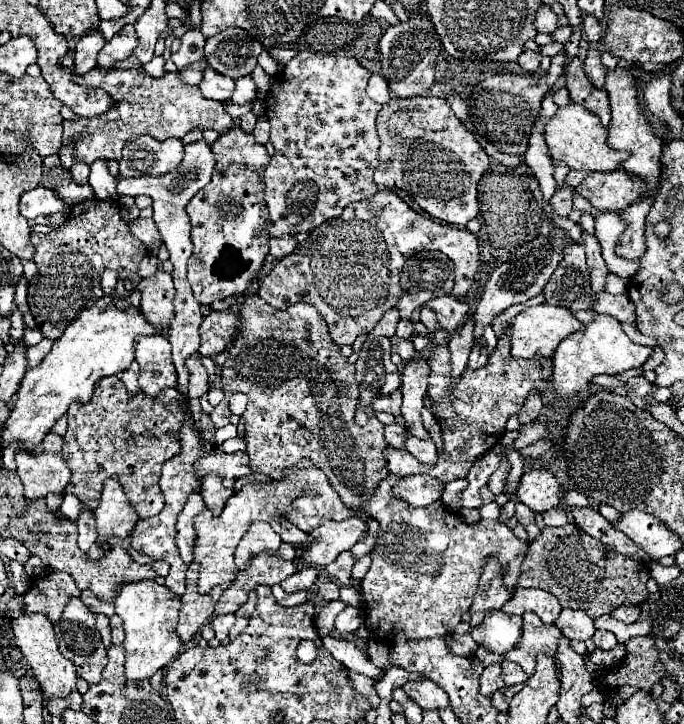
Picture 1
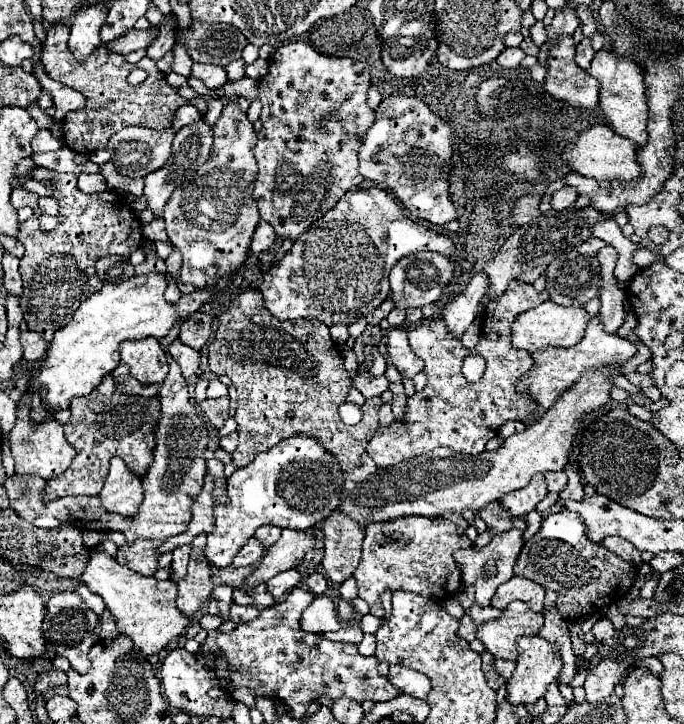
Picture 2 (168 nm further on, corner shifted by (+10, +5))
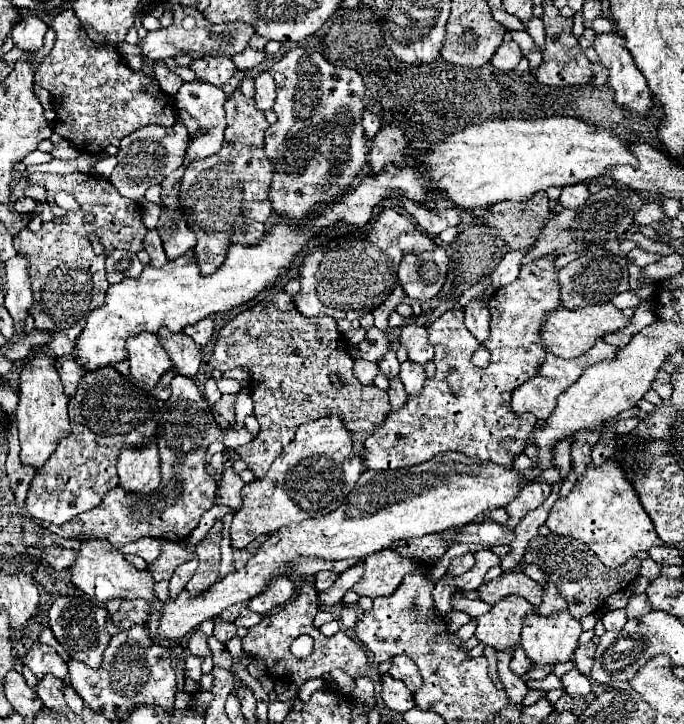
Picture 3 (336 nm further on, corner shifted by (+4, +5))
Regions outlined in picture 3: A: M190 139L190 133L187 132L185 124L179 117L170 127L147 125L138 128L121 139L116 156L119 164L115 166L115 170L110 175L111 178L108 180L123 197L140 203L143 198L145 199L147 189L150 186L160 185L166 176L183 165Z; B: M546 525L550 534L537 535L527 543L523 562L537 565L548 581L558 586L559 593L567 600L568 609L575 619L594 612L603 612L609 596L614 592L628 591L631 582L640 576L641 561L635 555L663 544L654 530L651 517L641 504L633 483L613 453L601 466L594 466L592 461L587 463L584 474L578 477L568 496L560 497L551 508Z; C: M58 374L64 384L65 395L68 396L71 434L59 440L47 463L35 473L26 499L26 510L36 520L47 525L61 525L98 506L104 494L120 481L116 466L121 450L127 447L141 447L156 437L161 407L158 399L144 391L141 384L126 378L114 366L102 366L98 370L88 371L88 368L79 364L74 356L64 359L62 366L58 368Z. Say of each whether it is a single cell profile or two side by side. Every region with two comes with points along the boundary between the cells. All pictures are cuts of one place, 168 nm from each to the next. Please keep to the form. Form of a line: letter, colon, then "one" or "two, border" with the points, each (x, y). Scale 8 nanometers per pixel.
A: one
B: two, border (550, 533), (554, 532), (578, 538), (606, 566), (615, 567), (629, 557), (634, 557)
C: two, border (87, 371), (78, 379), (75, 390), (69, 397)

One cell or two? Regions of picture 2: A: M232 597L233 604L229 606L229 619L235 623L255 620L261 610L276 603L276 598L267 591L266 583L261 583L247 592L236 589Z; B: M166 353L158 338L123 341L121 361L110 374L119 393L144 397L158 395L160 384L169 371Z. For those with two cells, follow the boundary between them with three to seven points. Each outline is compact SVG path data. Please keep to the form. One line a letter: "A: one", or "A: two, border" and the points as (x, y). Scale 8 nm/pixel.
A: two, border (233, 603), (250, 603), (260, 610)
B: two, border (122, 360), (135, 379), (146, 385), (159, 385)

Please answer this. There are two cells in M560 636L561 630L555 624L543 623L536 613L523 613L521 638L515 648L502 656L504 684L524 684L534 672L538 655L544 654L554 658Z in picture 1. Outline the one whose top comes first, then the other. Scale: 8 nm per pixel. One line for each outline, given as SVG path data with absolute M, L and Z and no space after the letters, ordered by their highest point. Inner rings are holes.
M527 611L522 616L522 634L515 648L503 654L503 660L517 663L525 674L532 675L536 658L544 654L554 658L562 636L555 624L543 623L536 613Z
M503 660L501 663L501 668L504 684L510 686L524 684L525 681L527 681L528 675L525 674L525 671L523 671L523 669L521 669L517 663Z

